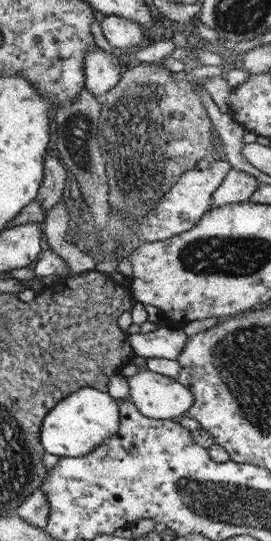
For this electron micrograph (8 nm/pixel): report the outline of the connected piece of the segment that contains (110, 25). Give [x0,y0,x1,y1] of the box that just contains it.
[101,16,151,51]

